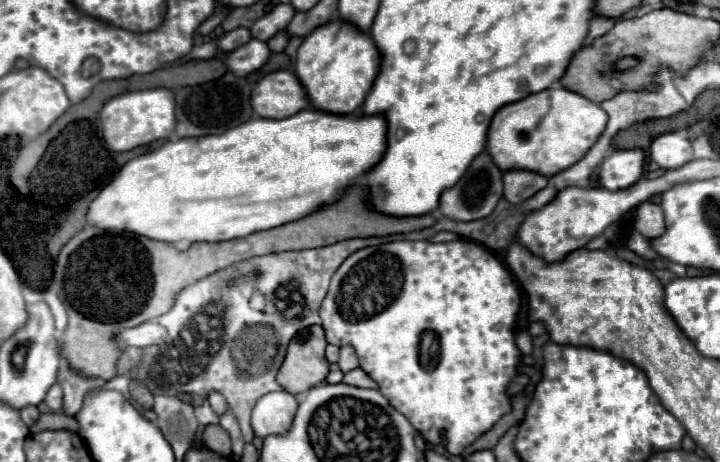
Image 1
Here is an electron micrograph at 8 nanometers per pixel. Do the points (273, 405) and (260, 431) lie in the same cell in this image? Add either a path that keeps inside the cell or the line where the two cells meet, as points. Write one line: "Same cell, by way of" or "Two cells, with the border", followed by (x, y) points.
Same cell, by way of (258, 421)

